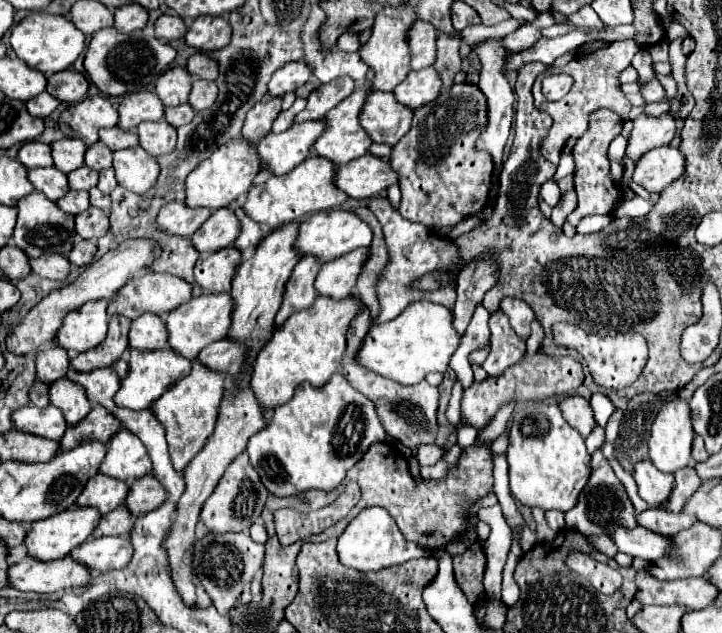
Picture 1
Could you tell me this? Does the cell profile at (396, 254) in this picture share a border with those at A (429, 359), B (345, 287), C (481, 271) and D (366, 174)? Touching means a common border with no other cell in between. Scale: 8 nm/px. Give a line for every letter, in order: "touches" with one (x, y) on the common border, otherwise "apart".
A: touches (409, 304)
B: apart
C: touches (456, 295)
D: touches (376, 196)

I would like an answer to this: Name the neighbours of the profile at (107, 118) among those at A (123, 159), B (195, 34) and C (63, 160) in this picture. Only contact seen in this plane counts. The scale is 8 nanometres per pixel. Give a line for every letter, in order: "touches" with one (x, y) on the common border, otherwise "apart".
A: apart
B: apart
C: touches (77, 138)

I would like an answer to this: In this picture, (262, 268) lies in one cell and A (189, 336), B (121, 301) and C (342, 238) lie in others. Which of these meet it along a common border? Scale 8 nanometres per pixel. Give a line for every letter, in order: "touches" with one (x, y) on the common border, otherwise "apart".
A: touches (231, 313)
B: apart
C: touches (294, 240)

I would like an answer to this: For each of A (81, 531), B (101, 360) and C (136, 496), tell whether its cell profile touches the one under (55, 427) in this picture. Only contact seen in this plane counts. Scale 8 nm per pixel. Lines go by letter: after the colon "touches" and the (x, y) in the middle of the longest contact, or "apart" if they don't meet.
A: apart
B: apart
C: apart

